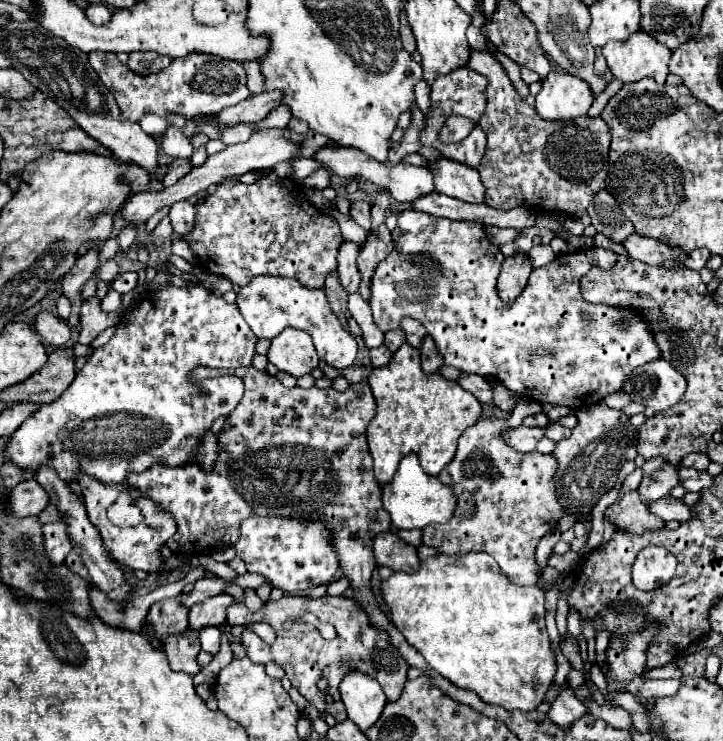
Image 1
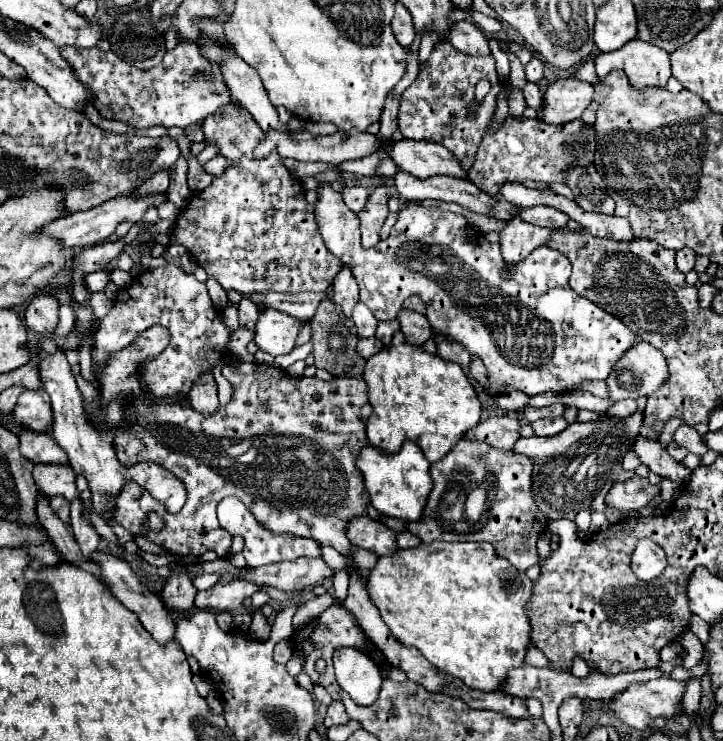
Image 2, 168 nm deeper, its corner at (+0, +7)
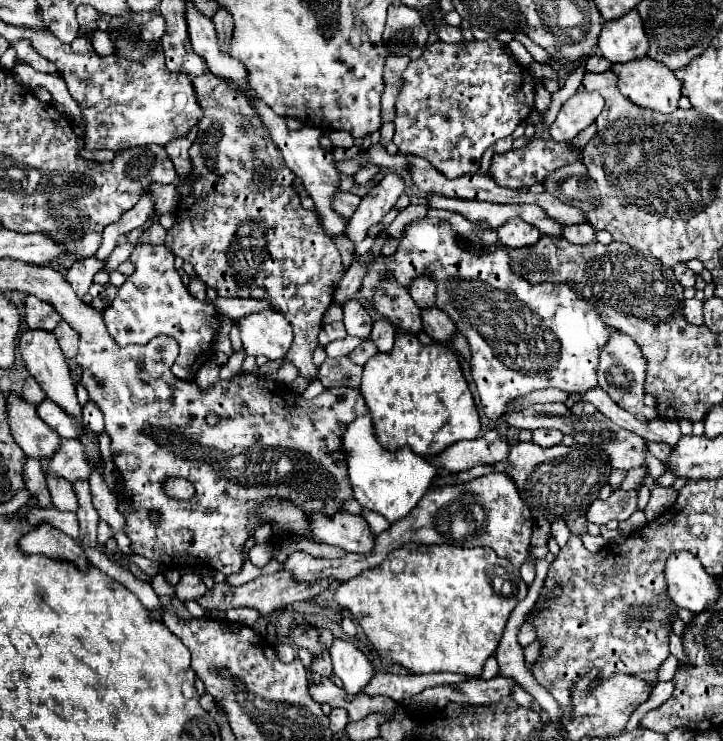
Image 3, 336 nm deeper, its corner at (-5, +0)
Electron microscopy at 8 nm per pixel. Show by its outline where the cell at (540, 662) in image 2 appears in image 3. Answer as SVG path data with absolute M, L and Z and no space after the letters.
M525 621L523 627L521 627L521 631L519 631L519 643L521 643L521 647L526 648L535 640L535 628L529 622Z

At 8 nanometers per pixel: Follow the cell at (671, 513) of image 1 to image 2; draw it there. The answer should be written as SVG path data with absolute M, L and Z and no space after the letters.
M632 476L626 482L614 482L604 498L604 504L620 512L642 510L658 492L660 492L660 486L652 486L648 478Z

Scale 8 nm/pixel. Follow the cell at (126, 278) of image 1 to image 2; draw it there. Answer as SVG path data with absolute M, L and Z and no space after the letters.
M98 270L98 272L92 272L92 274L86 274L86 286L88 286L88 290L90 292L100 292L100 290L104 290L104 286L108 284L108 280L110 280L110 274L108 272L104 272L104 270Z

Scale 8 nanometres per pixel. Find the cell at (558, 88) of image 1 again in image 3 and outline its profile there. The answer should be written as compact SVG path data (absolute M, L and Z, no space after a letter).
M577 91L573 97L569 97L561 109L553 125L549 127L549 133L555 141L571 141L577 137L581 129L591 125L603 109L603 99L597 91Z

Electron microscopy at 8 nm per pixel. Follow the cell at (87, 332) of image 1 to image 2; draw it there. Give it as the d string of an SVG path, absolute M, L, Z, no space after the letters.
M126 238L116 240L116 242L102 242L92 248L82 250L80 254L72 258L72 296L78 302L86 302L90 296L90 292L84 288L84 282L82 282L84 275L104 269L106 264L122 254L126 246L130 246Z

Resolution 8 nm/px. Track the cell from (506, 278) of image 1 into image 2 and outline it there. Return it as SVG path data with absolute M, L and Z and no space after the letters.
M512 218L500 232L500 248L504 262L510 266L524 260L534 248L548 242L550 232L552 230L520 222L520 218Z

